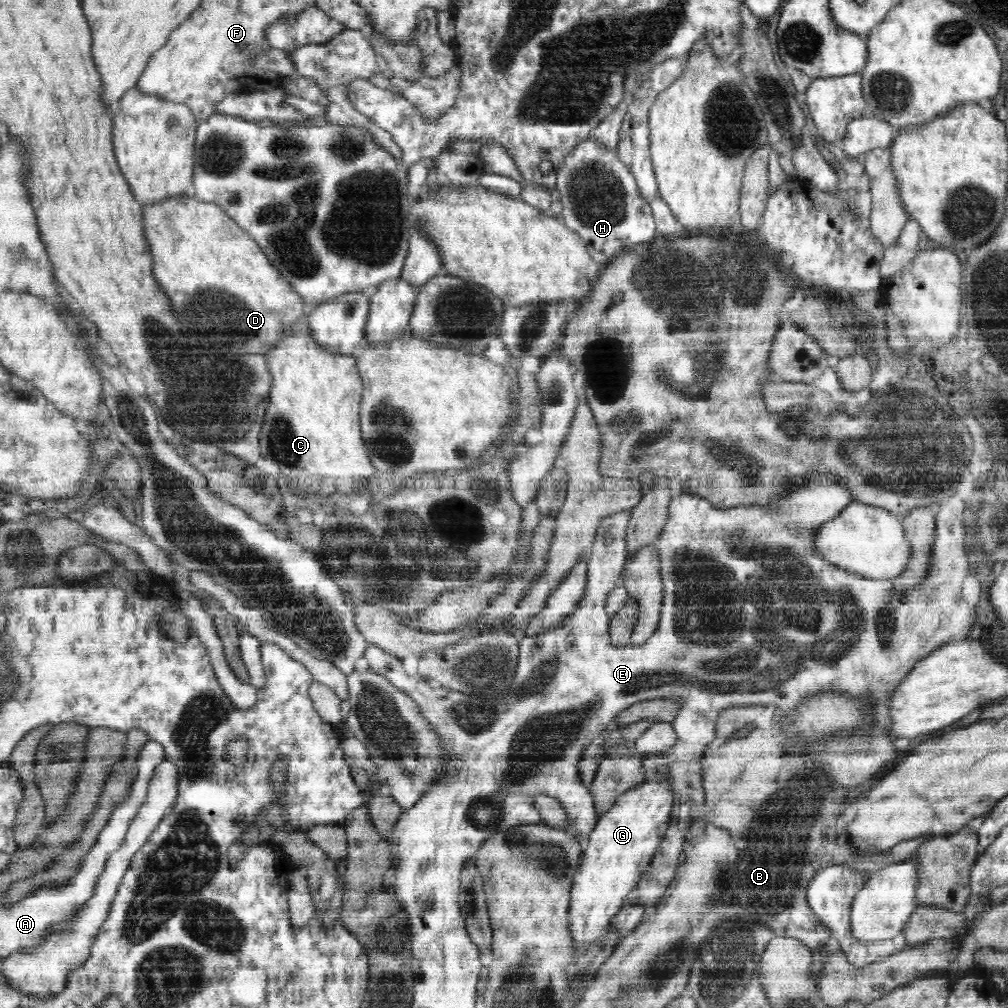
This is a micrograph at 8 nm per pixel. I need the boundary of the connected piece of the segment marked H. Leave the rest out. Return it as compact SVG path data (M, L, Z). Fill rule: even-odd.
M586 138L560 163L555 191L556 199L562 203L558 217L586 242L587 251L596 264L604 266L621 251L656 238L651 205L638 194L636 179L624 167L616 150L605 150L603 144Z

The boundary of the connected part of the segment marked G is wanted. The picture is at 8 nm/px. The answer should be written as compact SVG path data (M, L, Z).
M666 779L644 781L621 794L616 802L597 819L594 830L584 839L584 849L580 866L573 877L570 887L570 935L574 939L574 948L586 942L596 942L603 928L610 926L616 914L624 908L626 897L638 886L646 868L651 864L656 850L660 847L666 834L670 814L672 814L674 793Z

